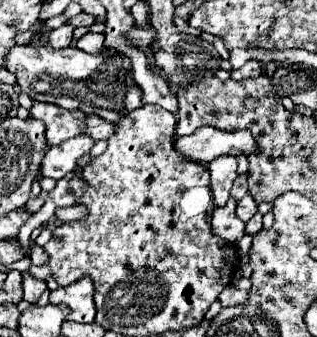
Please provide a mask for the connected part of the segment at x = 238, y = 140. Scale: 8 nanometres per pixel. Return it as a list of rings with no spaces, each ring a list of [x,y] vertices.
[[[209,125],[191,135],[175,137],[173,145],[177,153],[199,163],[209,163],[219,155],[239,155],[239,153],[249,155],[257,151],[255,139],[247,129],[223,131]]]

